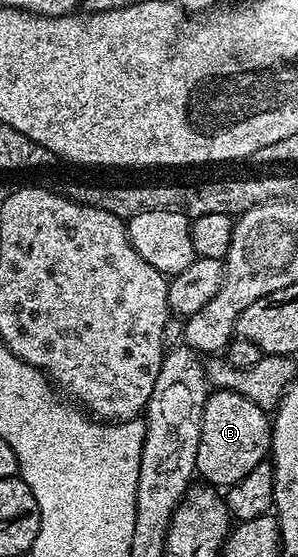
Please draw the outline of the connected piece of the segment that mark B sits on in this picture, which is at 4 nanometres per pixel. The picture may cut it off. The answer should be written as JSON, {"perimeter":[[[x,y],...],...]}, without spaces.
{"perimeter":[[[215,389],[208,396],[201,419],[201,439],[197,443],[197,463],[195,464],[196,474],[212,487],[230,487],[245,479],[245,475],[249,475],[249,471],[253,471],[257,463],[268,460],[271,451],[271,422],[272,418],[265,410],[257,407],[257,403],[245,399],[245,395],[237,395],[237,391],[228,389]]]}

